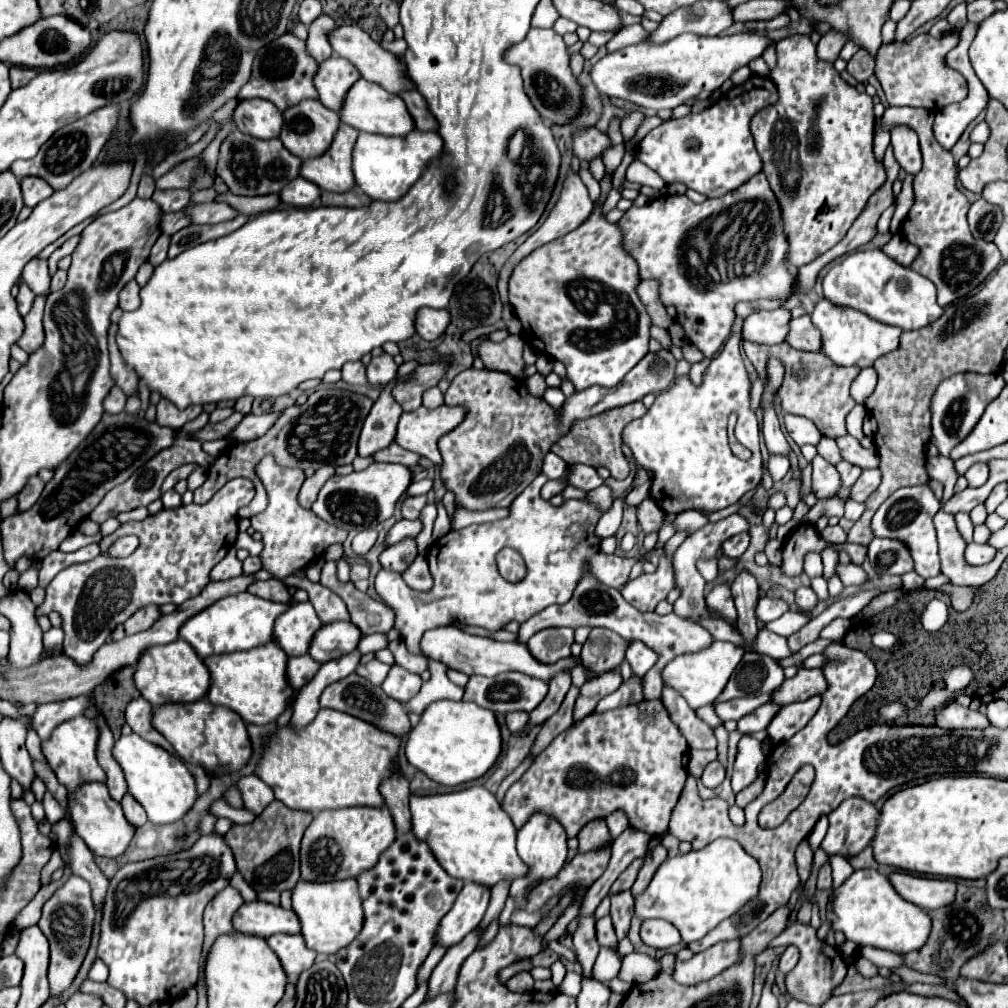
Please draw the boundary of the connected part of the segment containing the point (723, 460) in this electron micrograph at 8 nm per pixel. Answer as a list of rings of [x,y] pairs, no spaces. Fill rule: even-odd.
[[[732,334],[728,338],[722,352],[718,352],[706,368],[700,386],[692,384],[688,374],[678,376],[674,386],[660,392],[648,412],[630,422],[622,432],[622,440],[630,448],[636,464],[652,472],[650,498],[666,514],[682,514],[688,510],[710,514],[736,504],[748,490],[760,484],[760,424],[750,406],[752,382],[740,354],[740,340],[740,334]],[[730,412],[738,414],[736,438],[752,450],[754,462],[740,462],[730,452],[726,436],[726,420]]]

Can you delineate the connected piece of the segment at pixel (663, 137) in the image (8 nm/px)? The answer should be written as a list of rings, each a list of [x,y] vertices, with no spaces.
[[[752,74],[748,82],[734,86],[704,112],[668,120],[650,130],[638,144],[636,160],[658,172],[666,184],[680,182],[686,188],[706,194],[708,198],[724,196],[762,170],[762,160],[754,148],[754,138],[750,132],[750,120],[776,100],[778,90],[774,82]]]

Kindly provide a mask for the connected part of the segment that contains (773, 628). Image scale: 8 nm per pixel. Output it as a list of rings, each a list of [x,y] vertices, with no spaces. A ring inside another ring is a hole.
[[[786,612],[778,620],[764,624],[764,628],[770,630],[770,632],[774,632],[774,634],[780,634],[780,636],[790,636],[792,632],[796,632],[798,628],[802,628],[808,620],[810,618],[804,612]]]

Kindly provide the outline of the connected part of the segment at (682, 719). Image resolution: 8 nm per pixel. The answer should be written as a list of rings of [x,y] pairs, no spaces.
[[[664,686],[662,694],[664,694],[662,704],[666,706],[672,722],[678,726],[682,736],[688,740],[690,748],[702,748],[702,750],[716,748],[712,728],[696,718],[694,710],[686,704],[686,700],[680,694],[676,694],[676,690],[668,690],[668,686]]]

